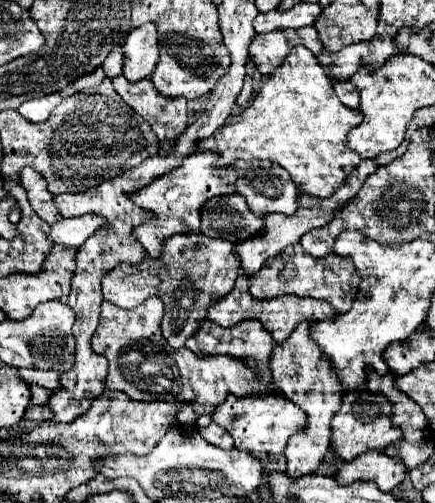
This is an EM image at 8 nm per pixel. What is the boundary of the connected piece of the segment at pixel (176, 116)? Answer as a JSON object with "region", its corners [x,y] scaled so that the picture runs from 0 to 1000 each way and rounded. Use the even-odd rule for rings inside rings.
{"region":[[[269,149],[260,157],[260,173],[310,225],[347,245],[366,276],[393,276],[398,268],[416,268],[425,260],[430,197],[375,193],[347,157],[301,165],[287,157],[287,149]]]}

